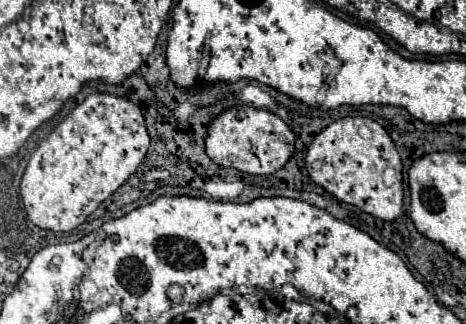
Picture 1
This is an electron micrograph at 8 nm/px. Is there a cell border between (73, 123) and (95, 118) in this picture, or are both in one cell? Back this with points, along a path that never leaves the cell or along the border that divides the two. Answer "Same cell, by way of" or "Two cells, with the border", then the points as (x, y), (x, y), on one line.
Same cell, by way of (88, 123)

